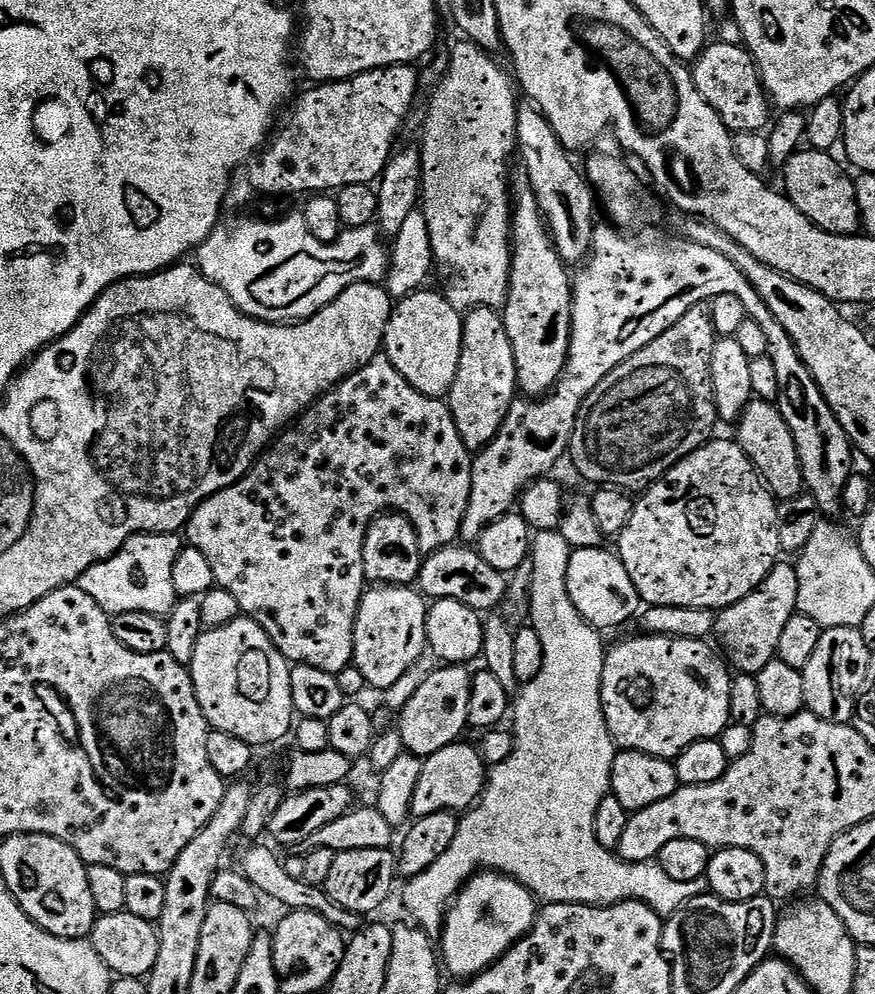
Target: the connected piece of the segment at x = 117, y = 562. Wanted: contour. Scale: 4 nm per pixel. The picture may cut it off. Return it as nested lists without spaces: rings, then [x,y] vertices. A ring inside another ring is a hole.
[[[141,534],[132,536],[124,547],[100,564],[86,569],[78,584],[93,596],[105,612],[149,612],[167,617],[178,603],[174,582],[176,560],[182,551],[181,537],[176,534]]]

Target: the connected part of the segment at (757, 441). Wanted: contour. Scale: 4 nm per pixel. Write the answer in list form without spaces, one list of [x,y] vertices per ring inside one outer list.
[[[753,399],[739,418],[739,428],[738,443],[741,450],[750,458],[760,474],[760,479],[767,484],[769,492],[777,501],[795,500],[801,495],[805,491],[802,466],[798,462],[794,434],[790,434],[790,426],[786,426],[779,407],[766,400]]]

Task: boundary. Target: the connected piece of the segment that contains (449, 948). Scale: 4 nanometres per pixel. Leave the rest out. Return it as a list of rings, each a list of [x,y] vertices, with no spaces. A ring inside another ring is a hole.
[[[477,872],[460,889],[444,917],[443,967],[445,964],[456,978],[471,978],[486,971],[531,930],[537,911],[538,901],[526,886],[500,872]]]

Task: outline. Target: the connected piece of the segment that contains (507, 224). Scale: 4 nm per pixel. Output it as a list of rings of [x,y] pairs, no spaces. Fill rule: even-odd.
[[[460,42],[452,52],[448,77],[432,100],[428,125],[424,128],[422,209],[429,222],[435,259],[460,275],[464,300],[468,306],[500,310],[508,301],[508,283],[512,277],[514,208],[510,203],[510,192],[508,196],[508,159],[517,151],[518,97],[510,76],[508,81],[507,74],[492,60],[495,59],[489,53],[471,42]]]

